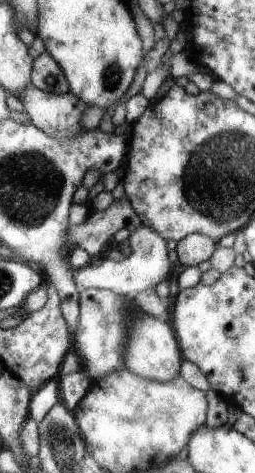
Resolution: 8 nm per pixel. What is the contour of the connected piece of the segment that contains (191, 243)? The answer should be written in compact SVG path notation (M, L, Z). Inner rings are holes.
M191 234L177 244L178 264L187 267L198 267L202 262L212 258L217 247L218 243L208 238L207 235Z

